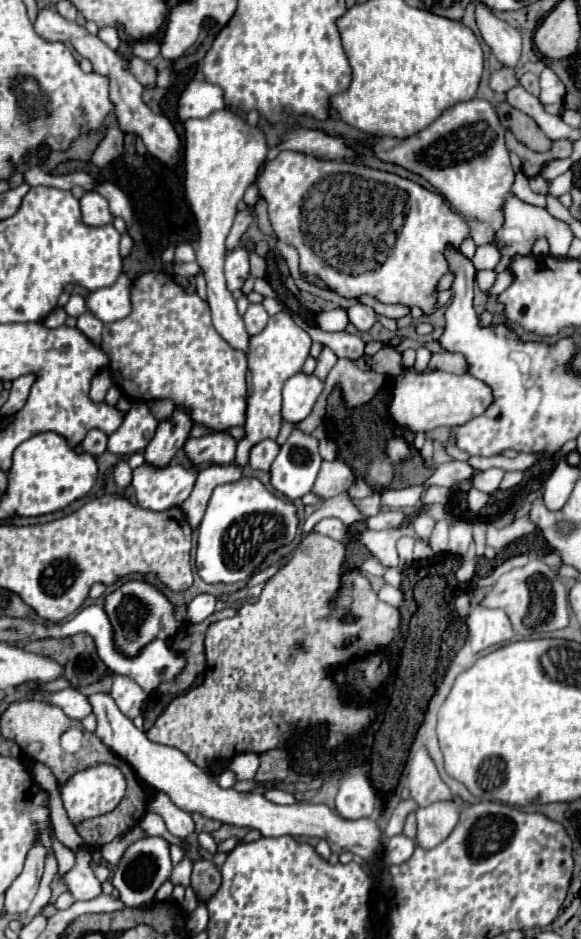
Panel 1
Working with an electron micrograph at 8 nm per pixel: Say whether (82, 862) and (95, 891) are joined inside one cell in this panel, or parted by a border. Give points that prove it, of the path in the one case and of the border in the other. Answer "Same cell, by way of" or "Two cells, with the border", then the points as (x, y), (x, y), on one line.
Same cell, by way of (90, 876)

